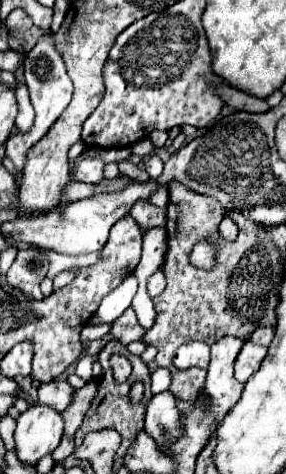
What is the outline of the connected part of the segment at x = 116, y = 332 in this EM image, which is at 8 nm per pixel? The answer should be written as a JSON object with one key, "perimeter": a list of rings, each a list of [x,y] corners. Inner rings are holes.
{"perimeter":[[[127,309],[111,327],[111,335],[113,339],[121,341],[123,345],[131,343],[131,341],[141,341],[145,329],[137,323],[137,317],[133,313],[133,309]]]}

